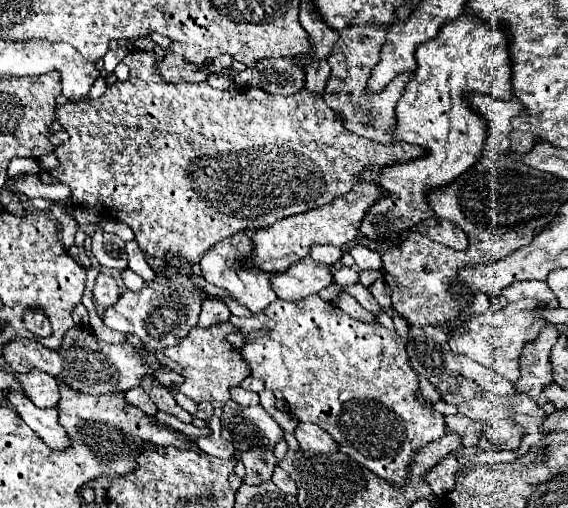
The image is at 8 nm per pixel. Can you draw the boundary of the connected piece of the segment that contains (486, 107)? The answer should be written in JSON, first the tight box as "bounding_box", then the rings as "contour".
{"bounding_box":[470,95,520,155],"contour":[[[472,95],[470,97],[470,105],[476,107],[476,111],[480,111],[480,115],[484,115],[486,123],[488,123],[488,135],[486,135],[486,143],[484,149],[504,155],[510,149],[510,133],[512,133],[512,117],[516,117],[520,113],[520,103],[516,99],[510,101],[498,101],[490,95]]]}

